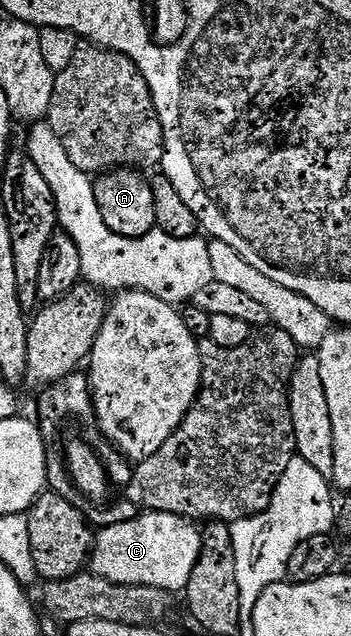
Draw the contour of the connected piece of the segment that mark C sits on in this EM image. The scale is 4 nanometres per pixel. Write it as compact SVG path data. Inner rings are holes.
M142 512L123 523L106 525L96 534L91 550L91 569L116 585L142 585L166 589L171 595L187 587L201 550L198 526L173 513Z

